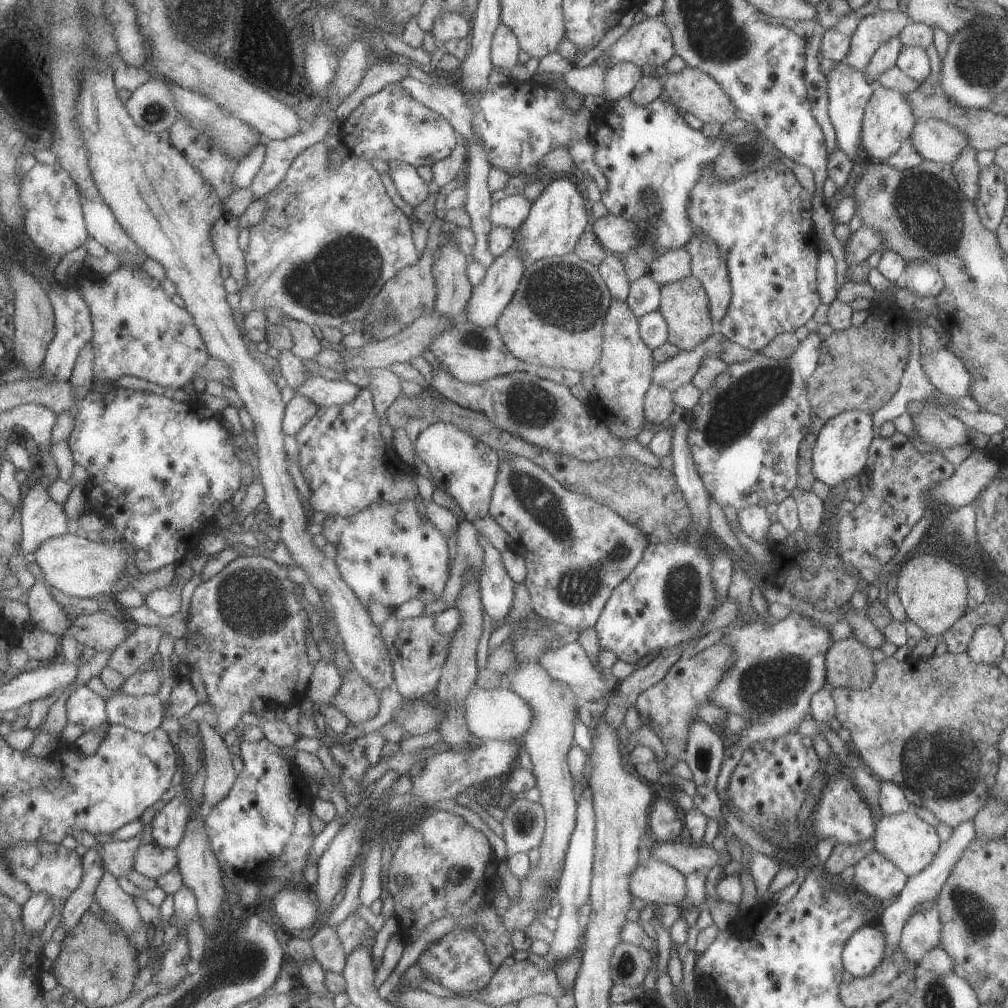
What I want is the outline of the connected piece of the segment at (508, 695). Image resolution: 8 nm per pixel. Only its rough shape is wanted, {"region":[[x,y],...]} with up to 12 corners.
{"region":[[506,687],[466,692],[464,719],[479,739],[518,740],[530,706]]}

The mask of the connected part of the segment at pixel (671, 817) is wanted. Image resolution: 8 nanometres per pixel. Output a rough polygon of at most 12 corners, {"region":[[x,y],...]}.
{"region":[[655,798],[648,828],[657,841],[677,839],[675,804]]}

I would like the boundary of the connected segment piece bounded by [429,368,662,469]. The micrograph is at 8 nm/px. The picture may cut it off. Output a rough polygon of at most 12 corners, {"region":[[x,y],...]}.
{"region":[[514,372],[429,384],[495,428],[587,462],[658,456],[611,436],[566,386]]}

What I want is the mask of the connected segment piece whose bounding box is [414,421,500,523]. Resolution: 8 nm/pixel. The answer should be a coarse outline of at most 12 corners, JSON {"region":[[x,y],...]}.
{"region":[[441,421],[423,425],[414,451],[459,505],[487,516],[498,453]]}

